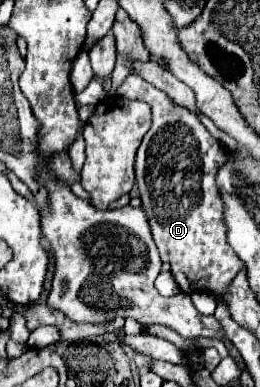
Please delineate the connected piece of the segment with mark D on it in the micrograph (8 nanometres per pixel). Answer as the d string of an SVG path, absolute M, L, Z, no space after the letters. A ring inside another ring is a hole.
M130 74L116 94L144 100L152 108L152 128L136 154L136 184L160 258L172 266L172 276L182 292L204 290L224 296L236 270L244 268L226 242L224 202L216 186L216 172L228 162L224 146L210 136L196 114L174 104L138 74Z

